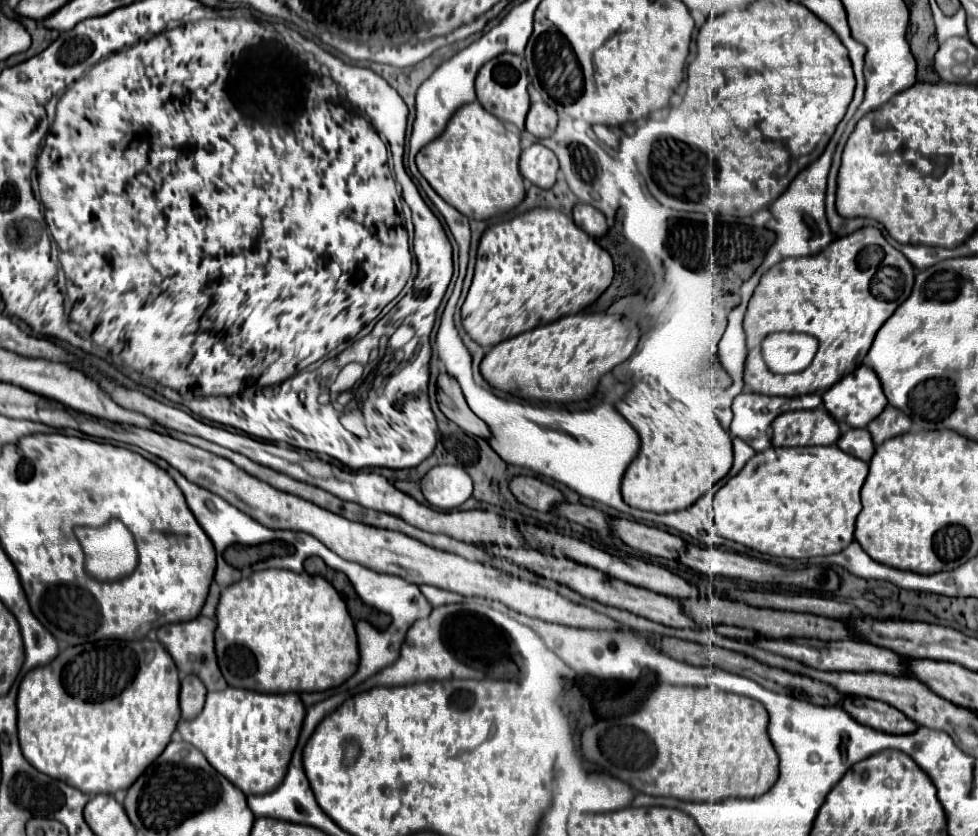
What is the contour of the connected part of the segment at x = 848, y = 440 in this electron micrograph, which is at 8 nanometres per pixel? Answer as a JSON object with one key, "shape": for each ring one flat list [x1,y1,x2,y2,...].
{"shape":[[847,429,839,437,837,445,843,451,847,451,849,455,855,455,855,457,859,457,865,463,871,461,873,453,875,453,875,445,873,445,873,439,871,439,867,429]]}

